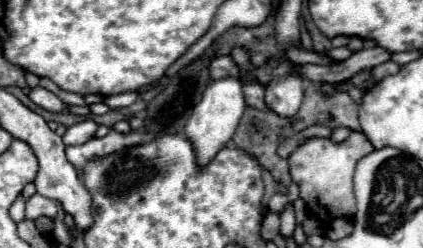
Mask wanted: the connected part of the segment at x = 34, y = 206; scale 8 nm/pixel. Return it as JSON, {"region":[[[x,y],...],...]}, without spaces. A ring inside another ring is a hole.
{"region":[[[33,195],[27,201],[27,207],[25,207],[25,219],[35,219],[35,217],[43,217],[43,215],[55,219],[57,217],[57,207],[55,207],[55,203],[51,199]]]}

